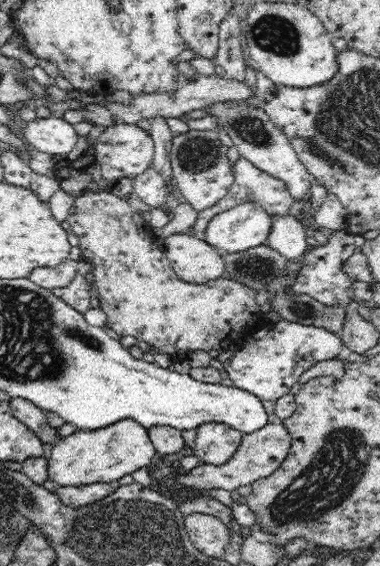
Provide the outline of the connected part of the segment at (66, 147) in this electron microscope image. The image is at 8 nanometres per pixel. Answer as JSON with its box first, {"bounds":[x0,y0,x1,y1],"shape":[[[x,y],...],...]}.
{"bounds":[24,116,79,155],"shape":[[[54,116],[46,119],[33,119],[27,123],[24,131],[24,141],[28,145],[52,155],[70,153],[76,147],[79,137],[74,124],[66,122],[62,117]]]}

